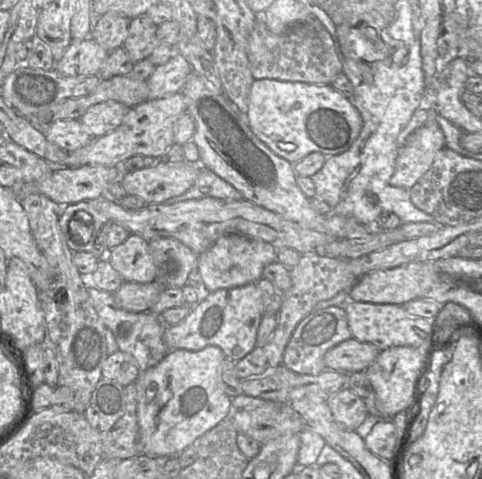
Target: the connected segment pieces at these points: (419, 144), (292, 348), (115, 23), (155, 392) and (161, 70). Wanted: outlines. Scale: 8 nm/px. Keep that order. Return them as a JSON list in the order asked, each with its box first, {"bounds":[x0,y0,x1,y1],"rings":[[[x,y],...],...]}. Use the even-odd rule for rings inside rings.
[{"bounds":[390,107,445,189],"rings":[[[434,107],[428,111],[425,123],[416,129],[399,148],[390,184],[411,189],[429,170],[437,153],[445,147],[445,136],[437,122]]]},{"bounds":[282,305,352,375],"rings":[[[344,305],[312,311],[298,323],[292,333],[283,354],[282,364],[298,374],[318,375],[326,370],[324,356],[327,351],[352,337]]]},{"bounds":[90,11,130,53],"rings":[[[113,11],[96,17],[90,37],[109,53],[122,47],[128,36],[130,19]]]},{"bounds":[135,345,232,461],"rings":[[[209,345],[197,351],[176,349],[170,350],[155,366],[140,372],[135,385],[141,454],[160,461],[176,457],[204,433],[232,414],[232,398],[223,390],[220,377],[220,367],[225,358],[224,352],[218,346]]]},{"bounds":[147,54,192,100],"rings":[[[181,54],[175,55],[166,64],[157,66],[147,79],[147,100],[161,99],[181,92],[192,71],[191,65]]]}]

